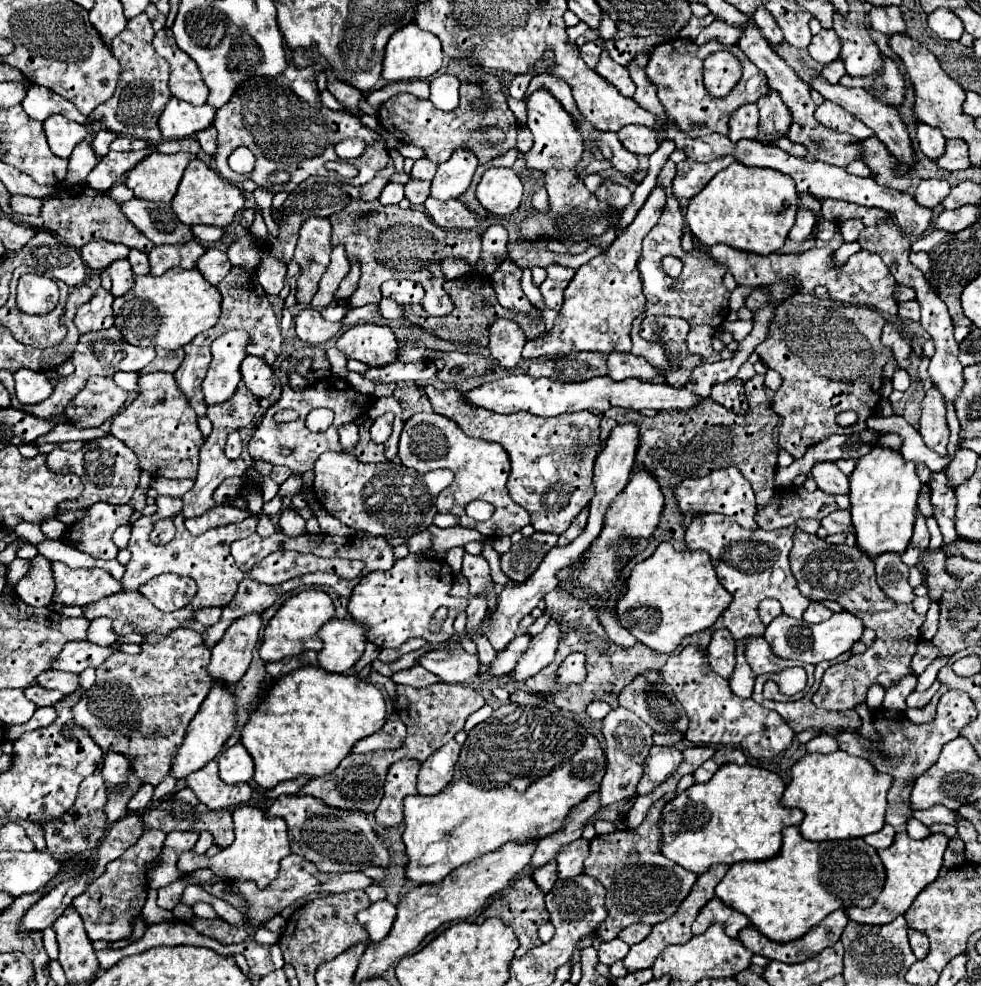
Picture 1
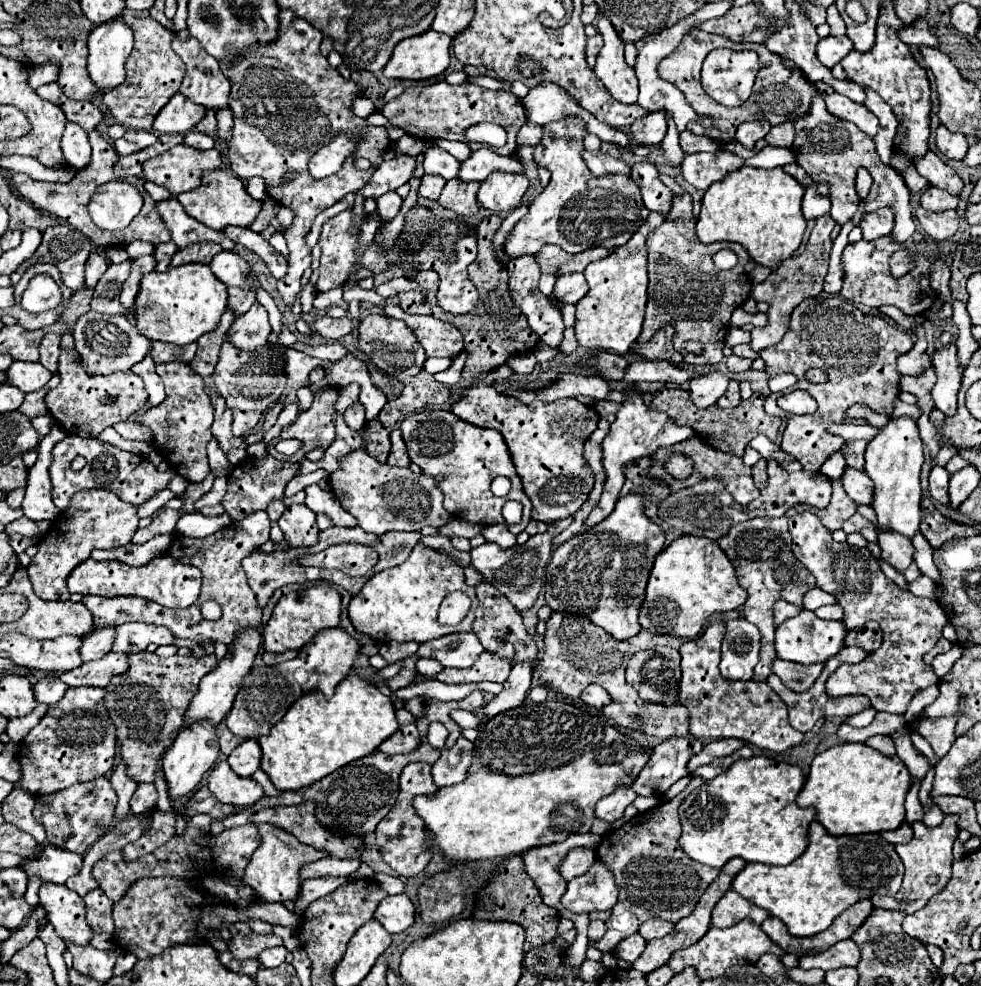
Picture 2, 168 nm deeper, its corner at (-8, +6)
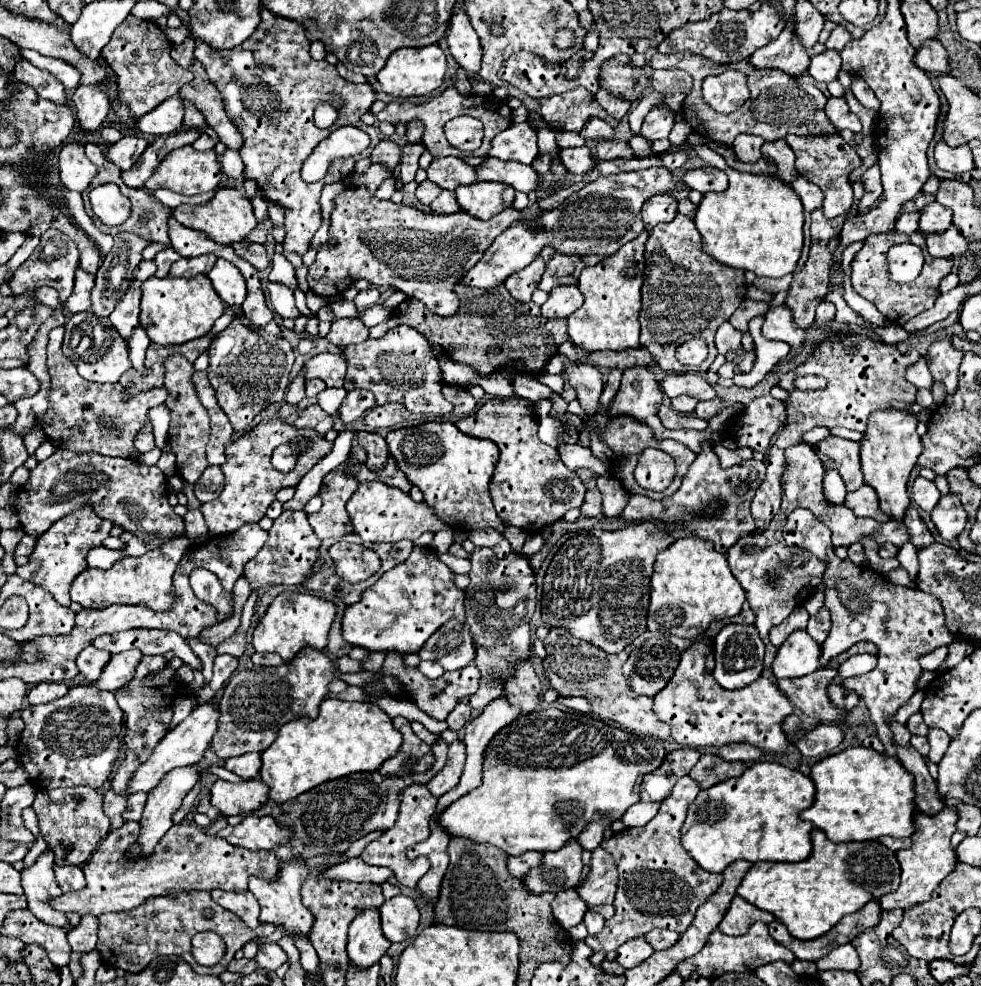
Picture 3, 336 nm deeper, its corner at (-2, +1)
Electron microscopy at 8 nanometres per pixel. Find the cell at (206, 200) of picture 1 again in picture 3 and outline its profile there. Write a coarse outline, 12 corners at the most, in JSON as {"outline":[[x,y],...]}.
{"outline":[[219,188],[203,206],[175,208],[183,226],[213,242],[245,240],[257,226],[249,198]]}

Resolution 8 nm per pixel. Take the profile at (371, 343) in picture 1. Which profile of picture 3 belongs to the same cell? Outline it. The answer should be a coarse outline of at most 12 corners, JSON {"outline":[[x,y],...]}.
{"outline":[[419,330],[347,346],[345,390],[379,406],[451,414],[443,372]]}

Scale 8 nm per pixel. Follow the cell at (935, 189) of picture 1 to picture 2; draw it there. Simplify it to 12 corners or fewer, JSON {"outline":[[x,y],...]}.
{"outline":[[927,185],[921,207],[927,211],[957,209],[959,197]]}

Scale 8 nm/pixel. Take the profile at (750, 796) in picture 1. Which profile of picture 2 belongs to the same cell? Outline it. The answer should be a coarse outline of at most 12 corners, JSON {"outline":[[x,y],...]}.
{"outline":[[737,759],[681,803],[681,849],[789,865],[813,807],[797,765]]}

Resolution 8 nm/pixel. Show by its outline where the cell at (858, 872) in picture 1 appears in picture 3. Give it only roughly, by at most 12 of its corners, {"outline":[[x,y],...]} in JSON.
{"outline":[[813,830],[803,862],[757,862],[737,894],[799,940],[899,886],[879,840]]}

